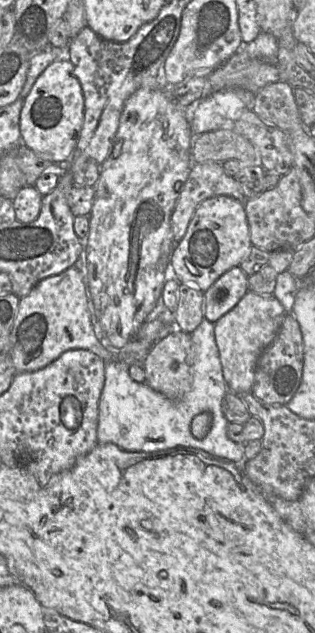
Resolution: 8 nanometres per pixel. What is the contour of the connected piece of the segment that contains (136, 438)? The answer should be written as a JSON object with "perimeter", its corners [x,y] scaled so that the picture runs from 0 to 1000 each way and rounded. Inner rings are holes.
{"perimeter":[[[648,502],[606,526],[606,534],[616,548],[613,603],[581,627],[559,633],[489,618],[463,605],[429,603],[410,592],[406,573],[387,569],[333,573],[333,602],[314,632],[311,700],[359,700],[416,714],[600,706],[752,733],[778,728],[778,701],[737,697],[721,686],[727,667],[705,649],[705,633],[727,616],[708,596],[679,512]],[[641,651],[673,654],[673,670],[660,686],[625,694],[606,684],[606,665]]]}

